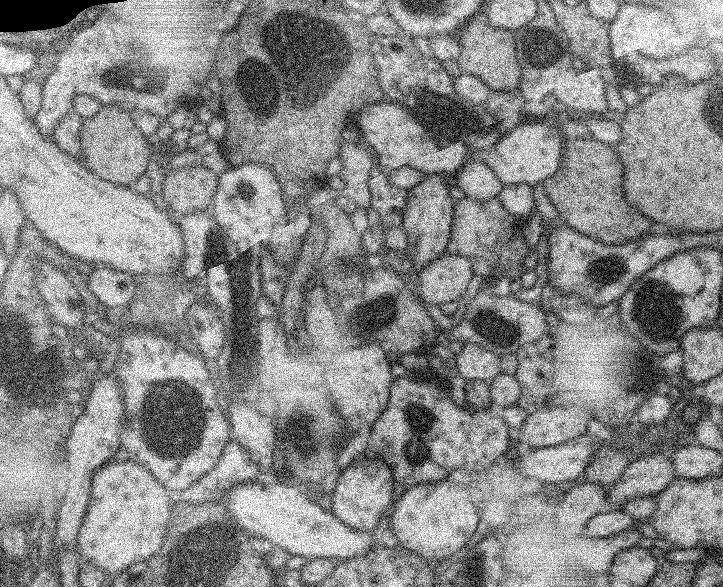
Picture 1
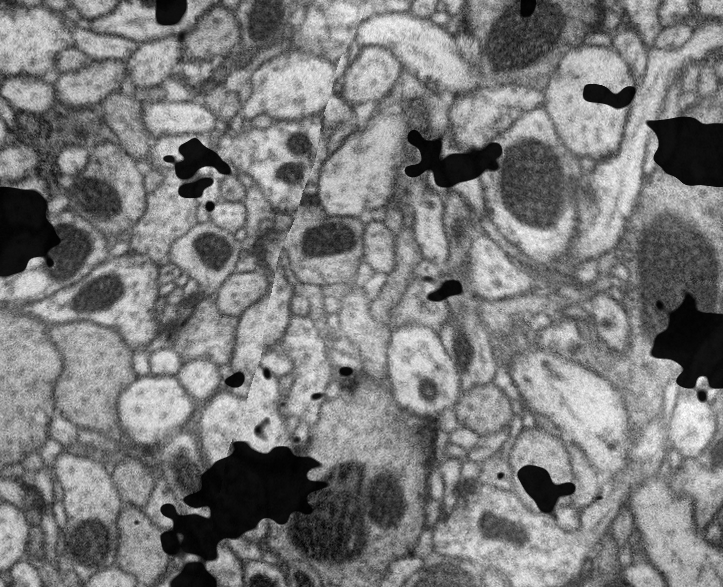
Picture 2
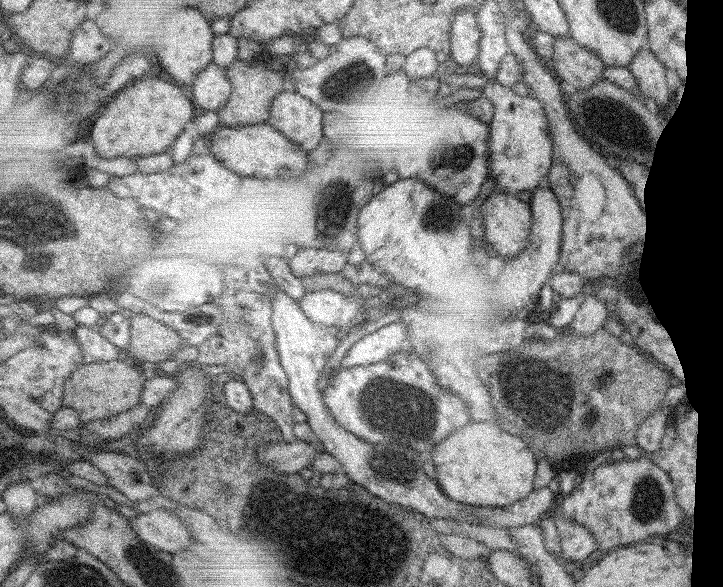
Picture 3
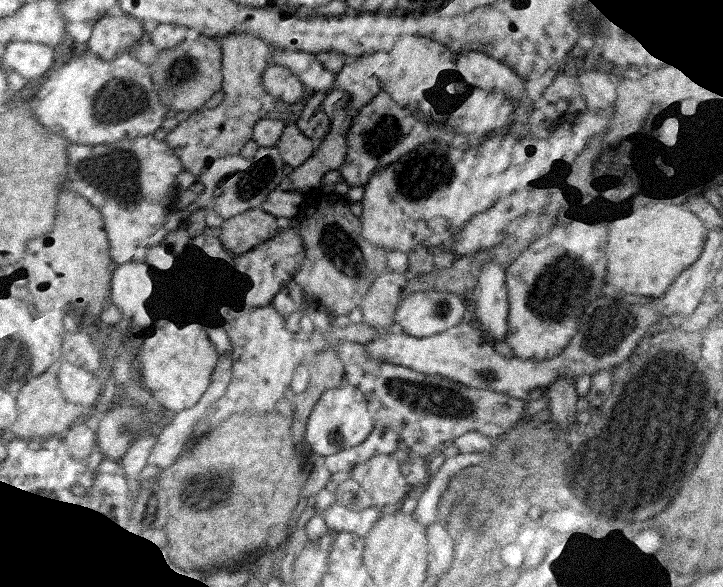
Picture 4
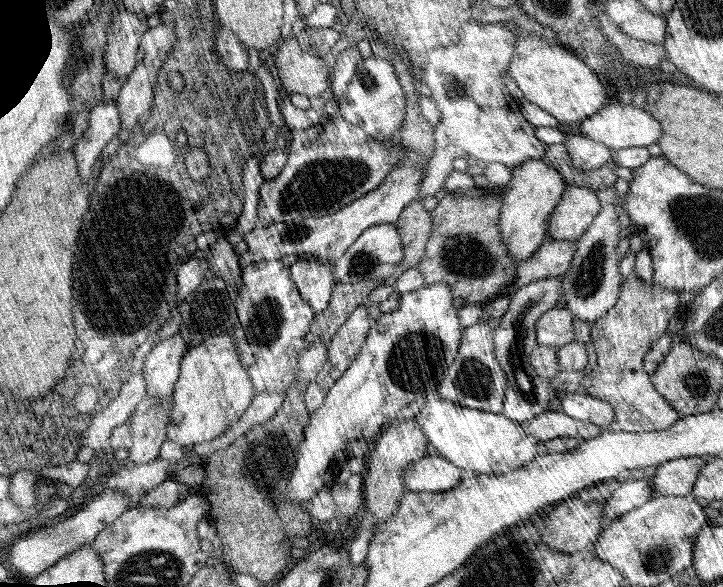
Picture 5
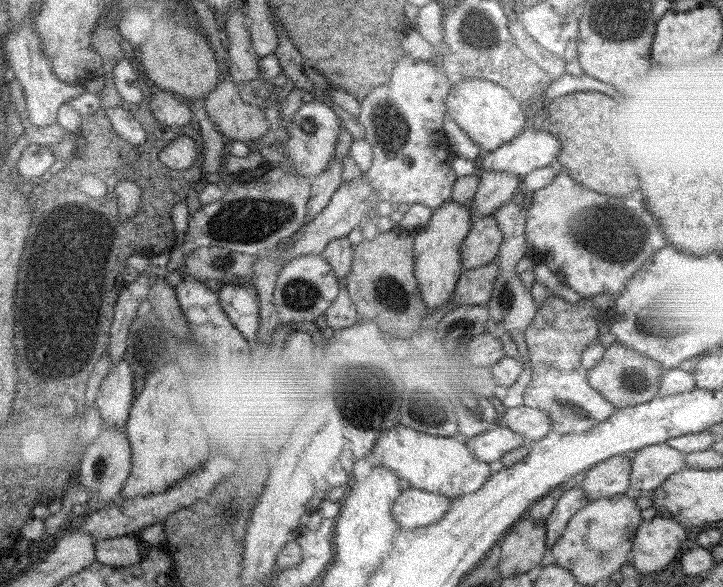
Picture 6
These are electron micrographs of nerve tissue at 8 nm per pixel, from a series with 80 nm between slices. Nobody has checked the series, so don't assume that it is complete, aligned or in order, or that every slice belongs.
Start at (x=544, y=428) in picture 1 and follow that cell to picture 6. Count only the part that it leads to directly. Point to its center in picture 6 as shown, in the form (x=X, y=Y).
(x=532, y=424)

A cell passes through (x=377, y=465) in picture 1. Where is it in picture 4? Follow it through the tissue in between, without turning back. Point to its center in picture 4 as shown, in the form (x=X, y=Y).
(x=475, y=113)

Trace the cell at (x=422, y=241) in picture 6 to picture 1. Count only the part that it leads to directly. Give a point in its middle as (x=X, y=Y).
(x=428, y=221)

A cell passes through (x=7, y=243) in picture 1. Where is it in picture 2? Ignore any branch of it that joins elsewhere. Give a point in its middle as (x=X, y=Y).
(x=492, y=528)

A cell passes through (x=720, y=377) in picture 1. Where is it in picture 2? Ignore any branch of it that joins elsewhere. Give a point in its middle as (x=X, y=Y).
(x=10, y=165)

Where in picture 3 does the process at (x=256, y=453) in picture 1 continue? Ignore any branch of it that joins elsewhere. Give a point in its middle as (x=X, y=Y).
(x=380, y=345)

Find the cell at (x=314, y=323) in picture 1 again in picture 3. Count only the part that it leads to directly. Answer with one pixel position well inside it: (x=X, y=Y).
(x=307, y=262)

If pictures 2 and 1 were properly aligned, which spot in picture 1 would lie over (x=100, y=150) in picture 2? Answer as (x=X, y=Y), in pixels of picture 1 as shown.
(x=623, y=421)

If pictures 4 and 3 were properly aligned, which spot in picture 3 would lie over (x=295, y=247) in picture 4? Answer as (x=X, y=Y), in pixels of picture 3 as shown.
(x=308, y=171)

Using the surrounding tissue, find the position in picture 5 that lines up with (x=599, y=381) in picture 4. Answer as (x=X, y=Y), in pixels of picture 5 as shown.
(x=194, y=276)

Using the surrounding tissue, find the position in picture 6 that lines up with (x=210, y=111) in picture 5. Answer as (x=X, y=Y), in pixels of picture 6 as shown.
(x=143, y=156)

